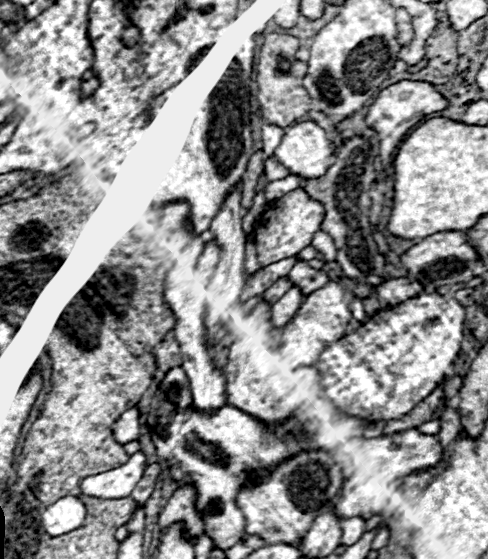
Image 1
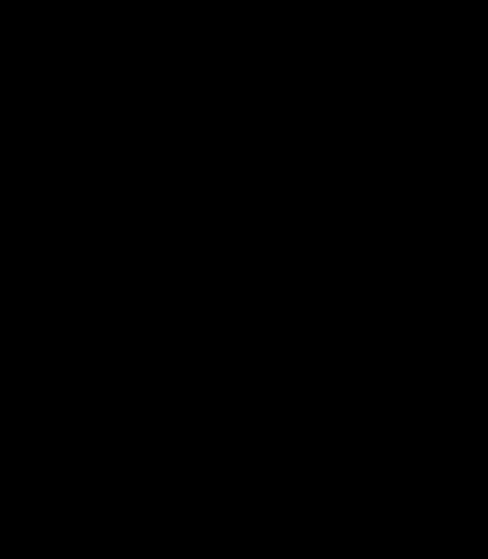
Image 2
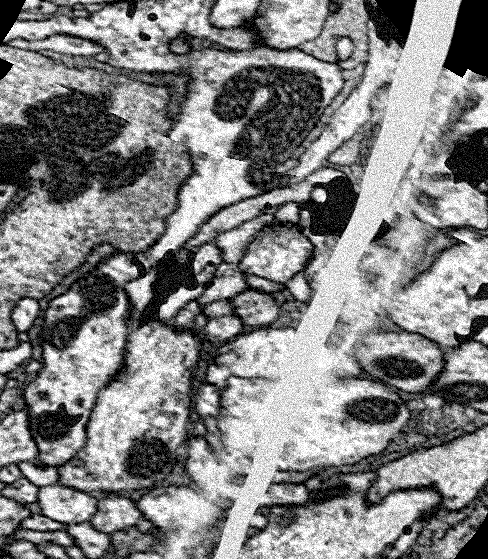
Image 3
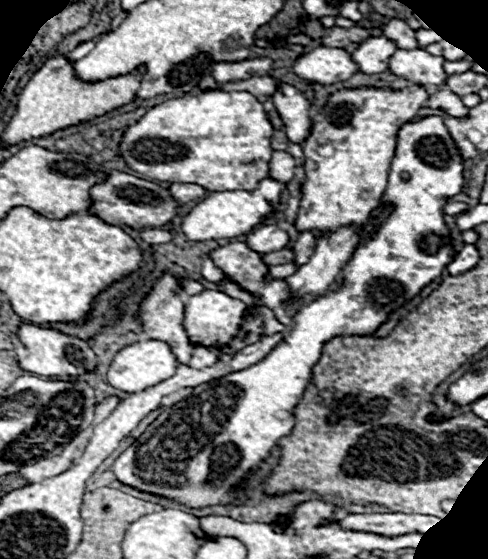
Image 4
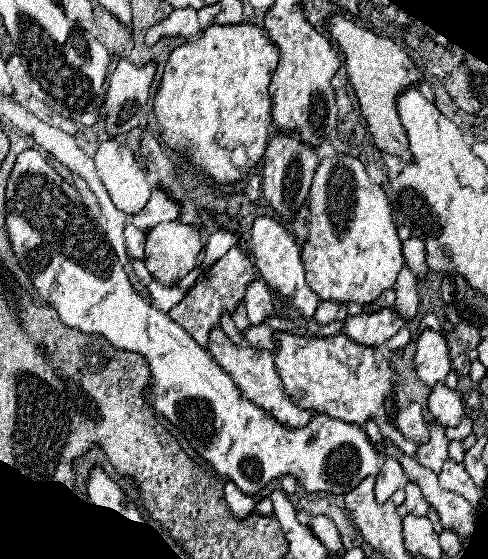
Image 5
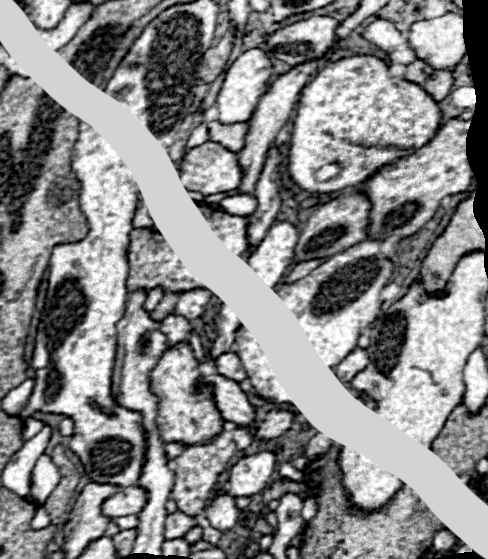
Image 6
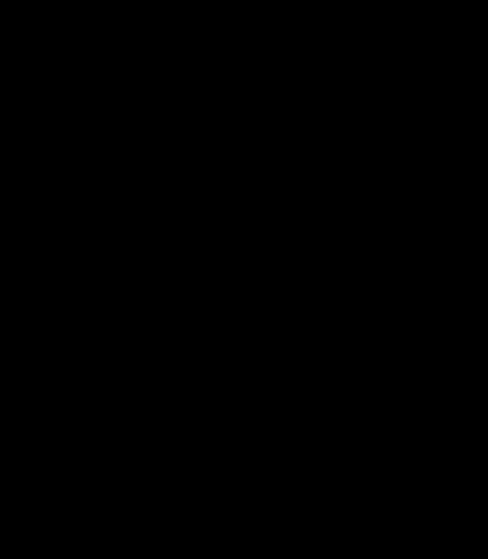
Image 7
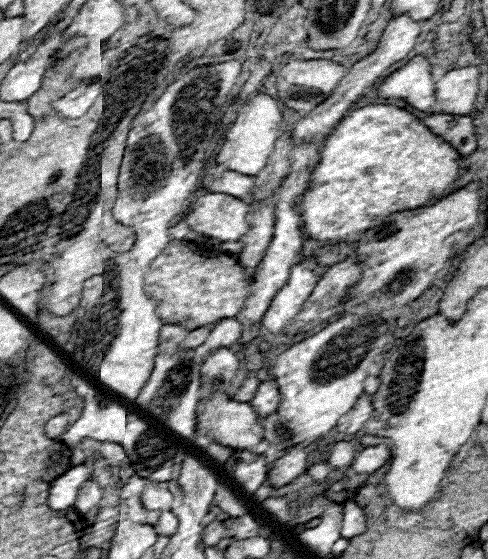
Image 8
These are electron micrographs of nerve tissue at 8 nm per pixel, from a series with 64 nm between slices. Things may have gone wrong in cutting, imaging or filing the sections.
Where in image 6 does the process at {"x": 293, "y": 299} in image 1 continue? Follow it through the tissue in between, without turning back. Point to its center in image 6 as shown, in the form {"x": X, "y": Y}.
{"x": 192, "y": 305}

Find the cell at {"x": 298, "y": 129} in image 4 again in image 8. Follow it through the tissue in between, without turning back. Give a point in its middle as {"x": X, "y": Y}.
{"x": 231, "y": 424}

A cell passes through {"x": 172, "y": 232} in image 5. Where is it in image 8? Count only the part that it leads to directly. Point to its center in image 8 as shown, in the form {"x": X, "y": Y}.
{"x": 222, "y": 217}

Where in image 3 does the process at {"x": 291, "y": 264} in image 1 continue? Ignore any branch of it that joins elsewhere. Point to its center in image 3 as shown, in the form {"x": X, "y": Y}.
{"x": 229, "y": 281}

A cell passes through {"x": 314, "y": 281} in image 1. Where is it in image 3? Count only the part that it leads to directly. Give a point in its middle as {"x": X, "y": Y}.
{"x": 255, "y": 309}

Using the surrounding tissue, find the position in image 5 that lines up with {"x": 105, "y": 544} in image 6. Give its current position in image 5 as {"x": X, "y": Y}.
{"x": 404, "y": 522}

